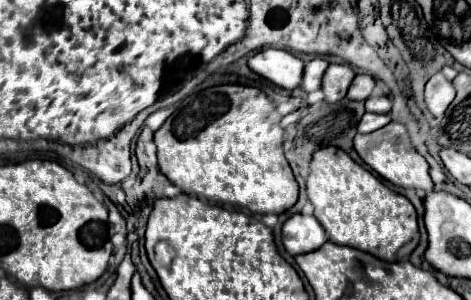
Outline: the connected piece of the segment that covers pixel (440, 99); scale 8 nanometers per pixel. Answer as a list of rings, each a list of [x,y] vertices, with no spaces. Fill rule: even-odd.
[[[435,73],[427,85],[425,85],[425,103],[427,103],[427,109],[435,115],[435,117],[441,117],[445,115],[449,103],[455,99],[455,89],[453,89],[453,83],[447,81],[441,73]]]

